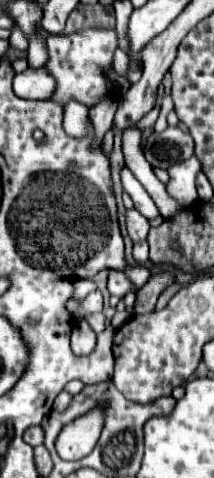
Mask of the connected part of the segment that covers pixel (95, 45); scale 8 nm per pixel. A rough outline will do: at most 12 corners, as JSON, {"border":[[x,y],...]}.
{"border":[[113,29],[47,39],[51,99],[91,107],[109,95]]}

